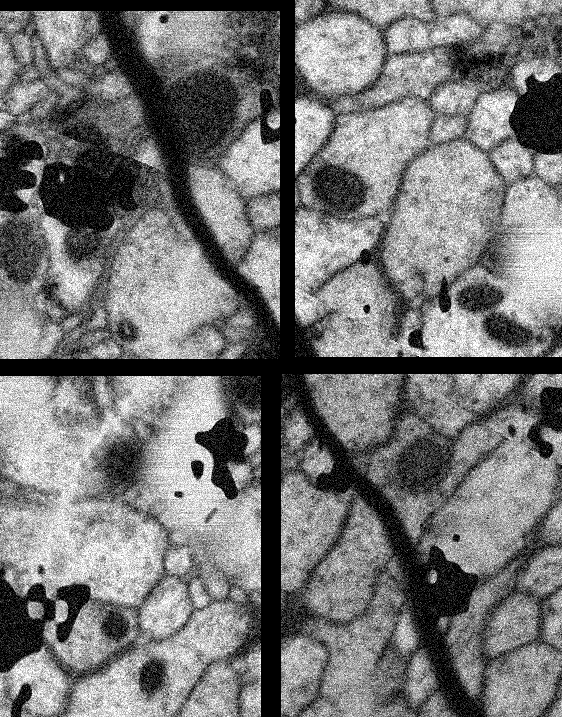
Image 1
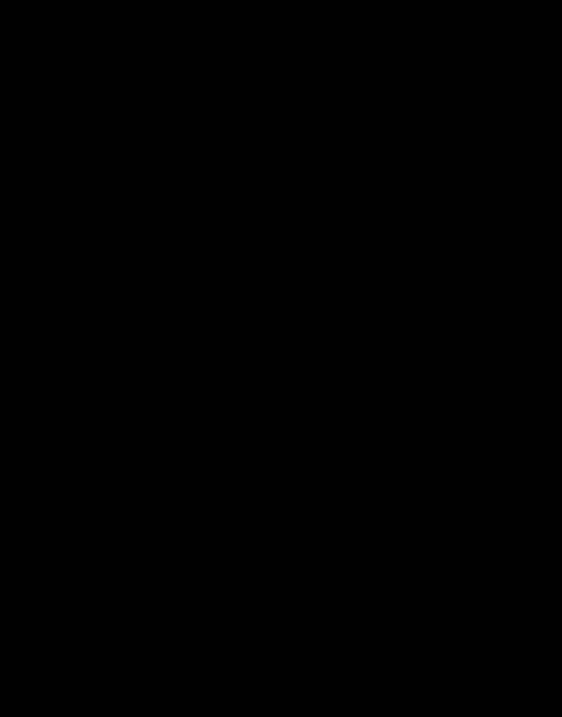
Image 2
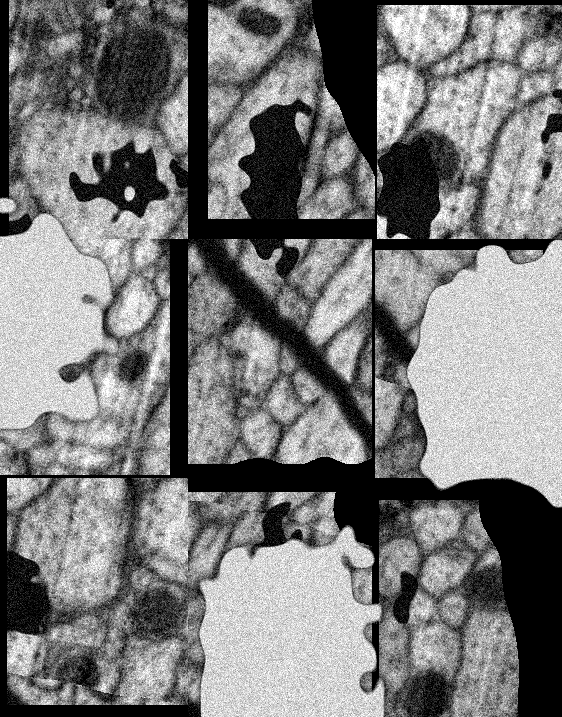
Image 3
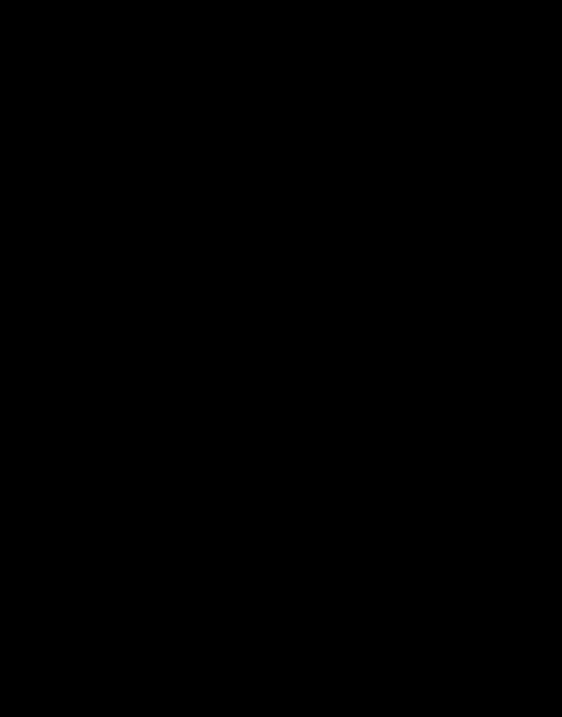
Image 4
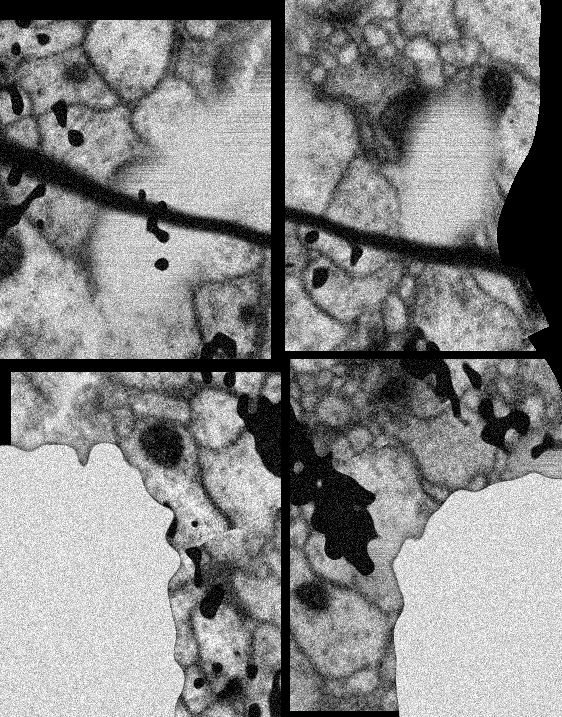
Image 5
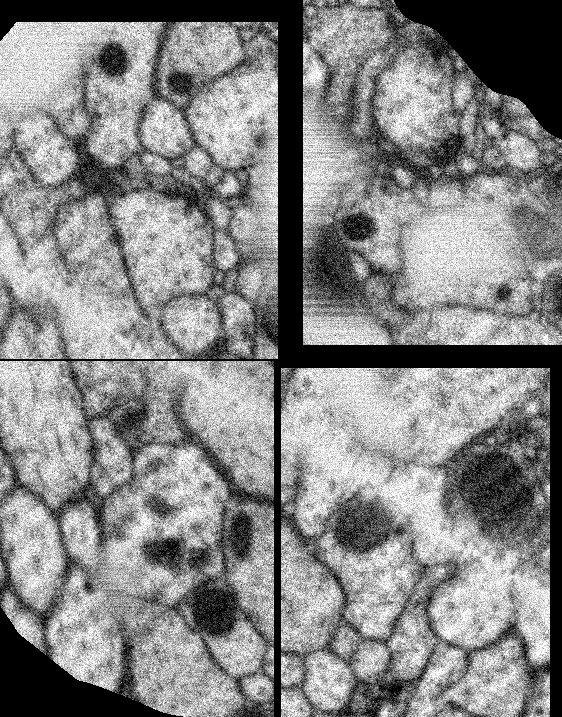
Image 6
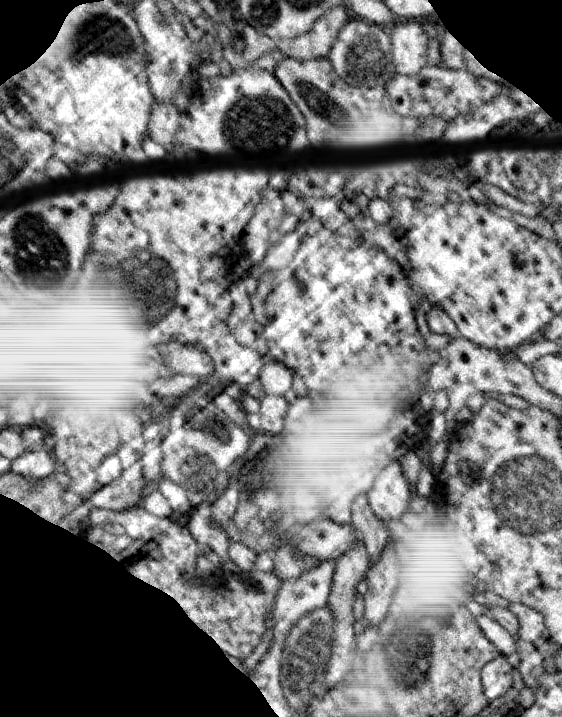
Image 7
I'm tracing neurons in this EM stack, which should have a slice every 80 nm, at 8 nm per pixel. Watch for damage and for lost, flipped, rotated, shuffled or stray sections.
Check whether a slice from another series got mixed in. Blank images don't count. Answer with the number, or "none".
7

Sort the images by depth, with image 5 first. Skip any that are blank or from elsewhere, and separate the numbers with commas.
5, 3, 1, 6

